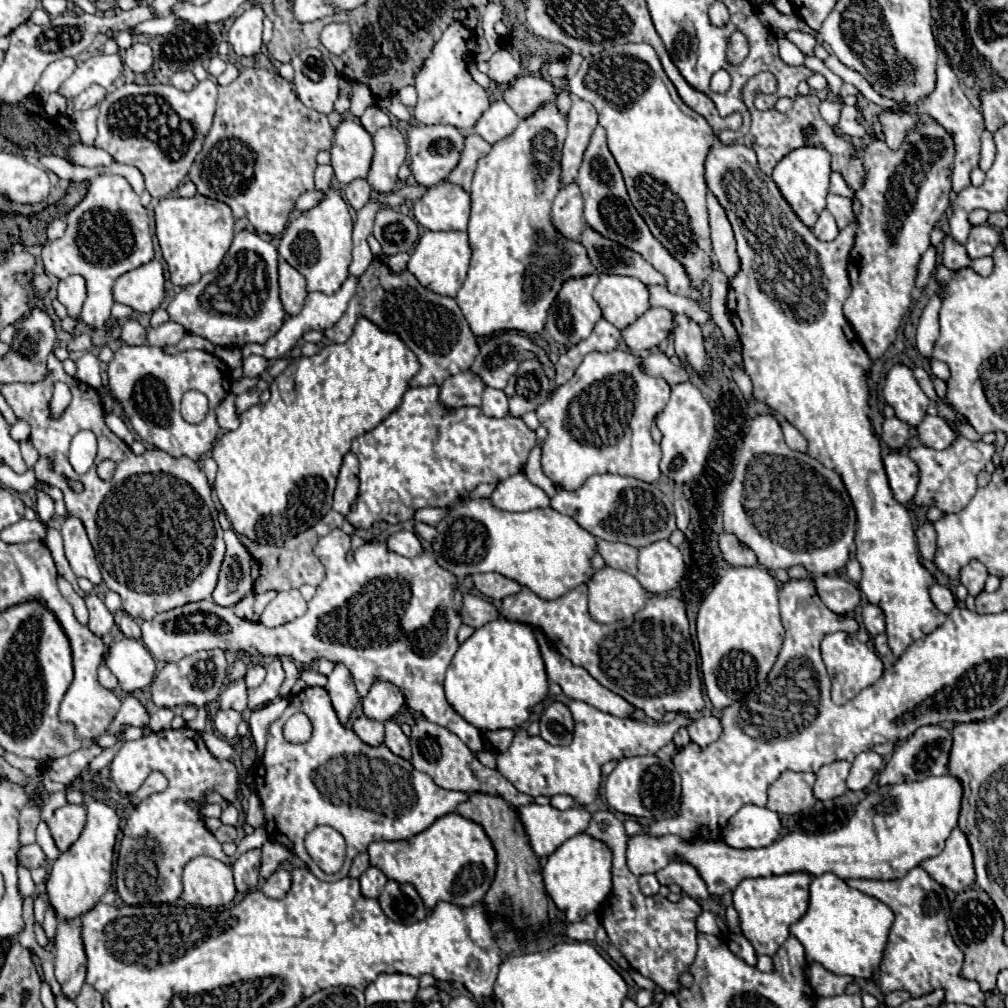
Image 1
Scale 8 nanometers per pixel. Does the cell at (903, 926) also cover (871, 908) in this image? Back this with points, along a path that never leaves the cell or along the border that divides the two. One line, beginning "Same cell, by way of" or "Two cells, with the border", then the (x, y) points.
Two cells, with the border (853, 888), (860, 890), (863, 894), (867, 894), (867, 896), (877, 898), (877, 900), (886, 904), (893, 911), (894, 922), (890, 927), (885, 948)

